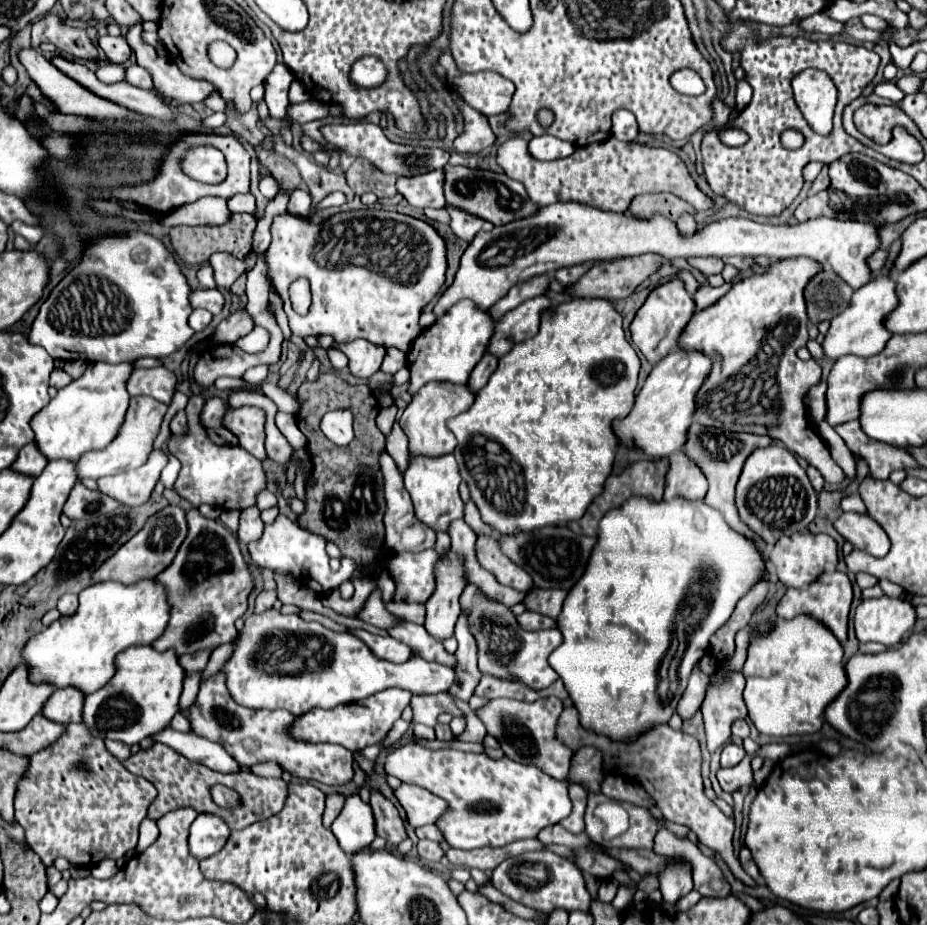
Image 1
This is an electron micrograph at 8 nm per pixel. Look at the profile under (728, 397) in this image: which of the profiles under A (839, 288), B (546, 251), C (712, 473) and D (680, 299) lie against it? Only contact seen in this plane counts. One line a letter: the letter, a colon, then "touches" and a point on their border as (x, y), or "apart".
A: touches (804, 295)
B: touches (801, 256)
C: touches (734, 431)
D: touches (683, 329)

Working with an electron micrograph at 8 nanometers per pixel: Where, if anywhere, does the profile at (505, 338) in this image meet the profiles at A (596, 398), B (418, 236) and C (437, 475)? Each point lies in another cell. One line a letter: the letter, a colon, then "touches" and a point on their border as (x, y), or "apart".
A: touches (533, 335)
B: apart
C: apart

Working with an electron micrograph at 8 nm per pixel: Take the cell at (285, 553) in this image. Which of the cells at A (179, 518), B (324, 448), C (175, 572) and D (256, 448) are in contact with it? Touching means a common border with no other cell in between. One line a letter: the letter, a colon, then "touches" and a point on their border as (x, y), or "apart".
A: apart
B: touches (311, 531)
C: touches (249, 560)
D: apart

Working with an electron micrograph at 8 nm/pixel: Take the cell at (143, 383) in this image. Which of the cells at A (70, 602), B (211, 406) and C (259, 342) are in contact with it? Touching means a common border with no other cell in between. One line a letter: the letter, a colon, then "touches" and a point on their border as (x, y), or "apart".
A: apart
B: apart
C: apart

